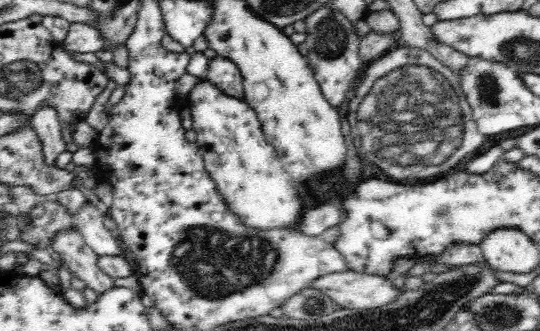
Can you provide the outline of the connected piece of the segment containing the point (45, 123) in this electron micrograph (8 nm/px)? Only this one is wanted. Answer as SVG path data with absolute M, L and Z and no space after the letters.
M41 106L31 120L31 127L41 141L45 163L54 165L57 156L66 150L65 141L61 137L62 125L57 110L51 106Z

